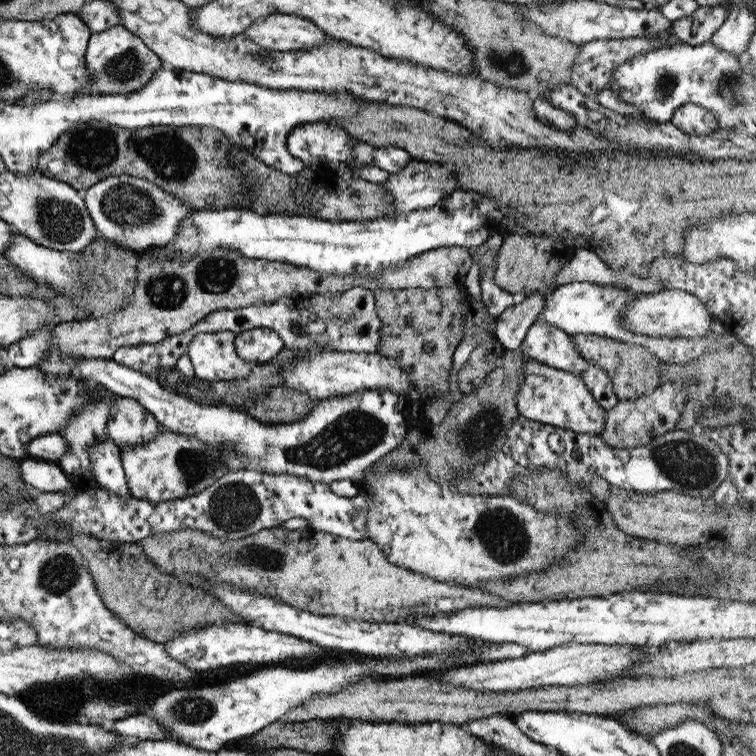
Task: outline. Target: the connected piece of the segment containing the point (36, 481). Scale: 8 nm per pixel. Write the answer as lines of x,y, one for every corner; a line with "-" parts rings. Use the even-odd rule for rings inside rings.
22,458
19,463
21,477
29,486
49,493
70,493
73,495
78,491
78,488
66,478
58,463
47,463
30,458

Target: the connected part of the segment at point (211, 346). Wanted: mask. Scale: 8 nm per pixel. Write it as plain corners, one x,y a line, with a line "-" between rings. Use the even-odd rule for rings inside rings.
200,333
187,348
195,376
204,381
238,380
249,377
260,362
246,362
235,351
236,333

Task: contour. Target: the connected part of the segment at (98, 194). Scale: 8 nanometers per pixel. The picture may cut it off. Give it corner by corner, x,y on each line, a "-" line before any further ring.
128,175
109,176
98,181
82,197
100,236
110,244
115,243
138,254
174,240
182,221
196,210
157,184

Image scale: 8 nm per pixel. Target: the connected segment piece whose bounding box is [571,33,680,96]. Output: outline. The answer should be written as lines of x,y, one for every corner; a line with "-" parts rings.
672,33
669,39
647,39
646,37
632,37
629,39
606,38
604,40
593,40
586,42
586,44
579,45
580,54
574,60
574,67
571,72
571,84
574,85
582,94
586,96
595,96
597,92
611,88
613,74
616,68
620,67
622,63
630,61
633,56
644,54
649,50
656,50
661,46
669,44
676,44
679,38

